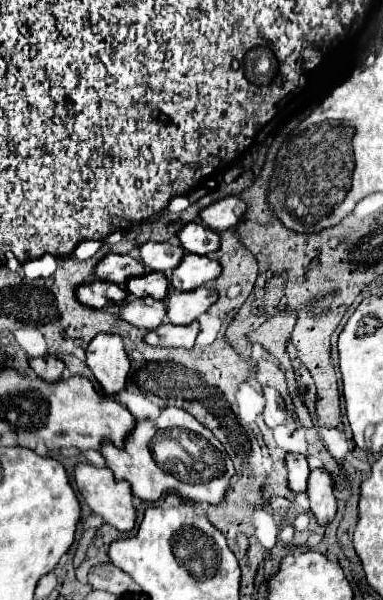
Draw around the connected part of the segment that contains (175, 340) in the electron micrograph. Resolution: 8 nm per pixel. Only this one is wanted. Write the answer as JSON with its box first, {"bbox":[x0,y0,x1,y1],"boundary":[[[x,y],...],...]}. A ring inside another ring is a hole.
{"bbox":[143,321,199,349],"boundary":[[[193,321],[189,325],[171,325],[171,323],[161,323],[157,329],[151,329],[145,333],[143,341],[149,345],[159,345],[159,347],[185,347],[191,349],[195,345],[195,337],[199,333],[199,323]]]}

